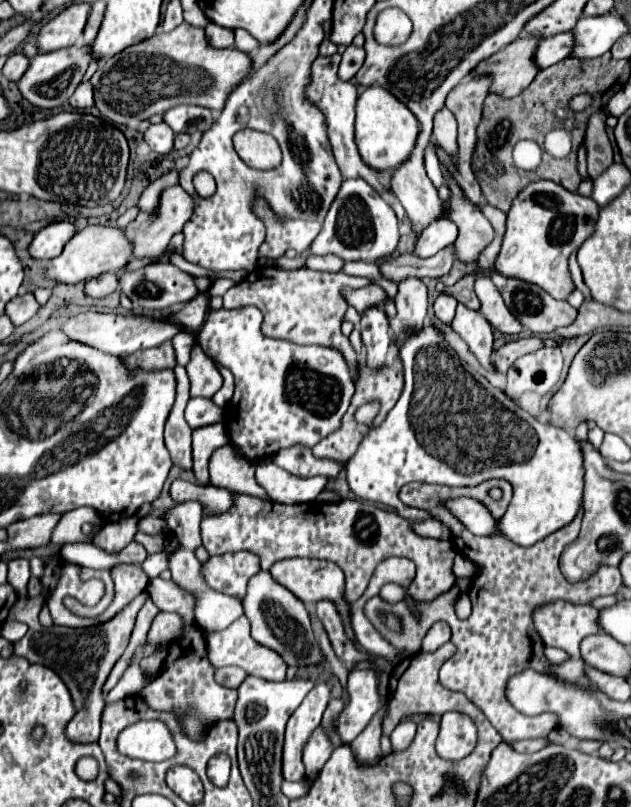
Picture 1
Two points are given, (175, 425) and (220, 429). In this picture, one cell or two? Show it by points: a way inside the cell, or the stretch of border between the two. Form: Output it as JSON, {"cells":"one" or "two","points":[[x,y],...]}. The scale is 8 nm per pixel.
{"cells":"two","points":[[191,470],[193,466],[193,454],[191,447],[193,429]]}

